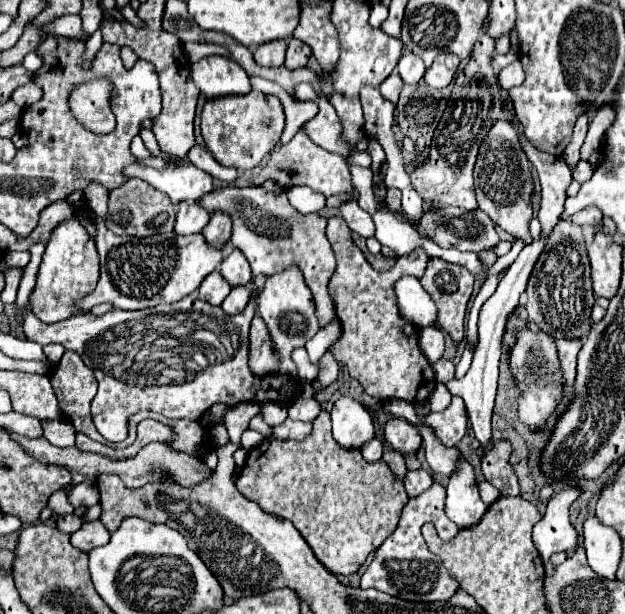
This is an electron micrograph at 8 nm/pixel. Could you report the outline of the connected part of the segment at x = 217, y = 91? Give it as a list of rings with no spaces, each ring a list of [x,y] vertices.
[[[222,55],[204,57],[192,65],[192,81],[208,99],[250,93],[248,73],[232,59]]]

